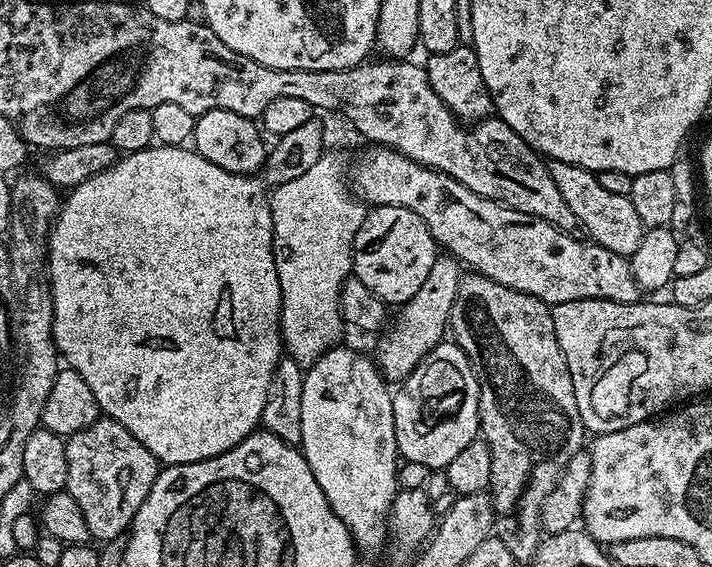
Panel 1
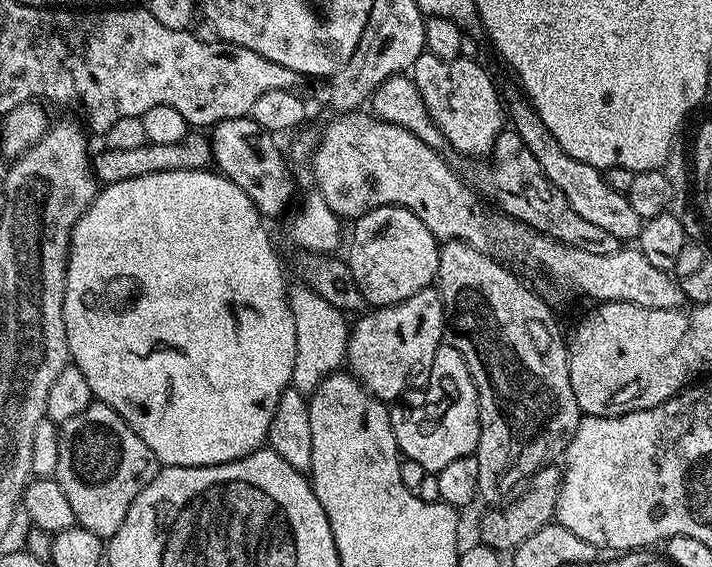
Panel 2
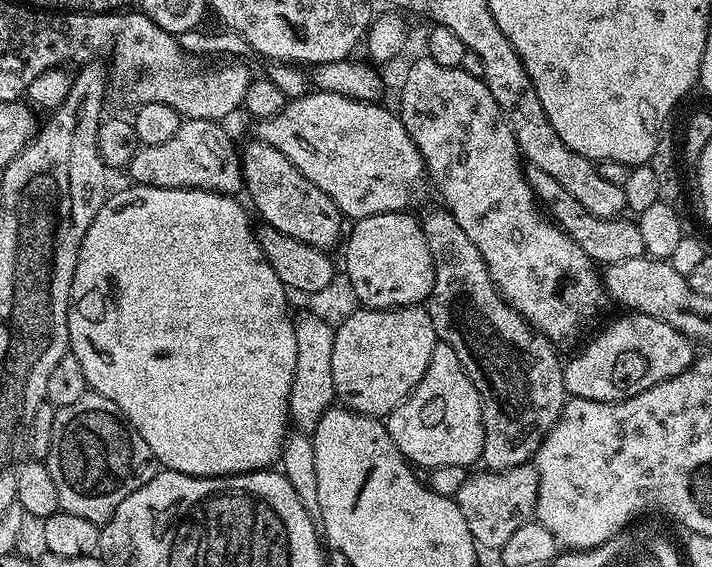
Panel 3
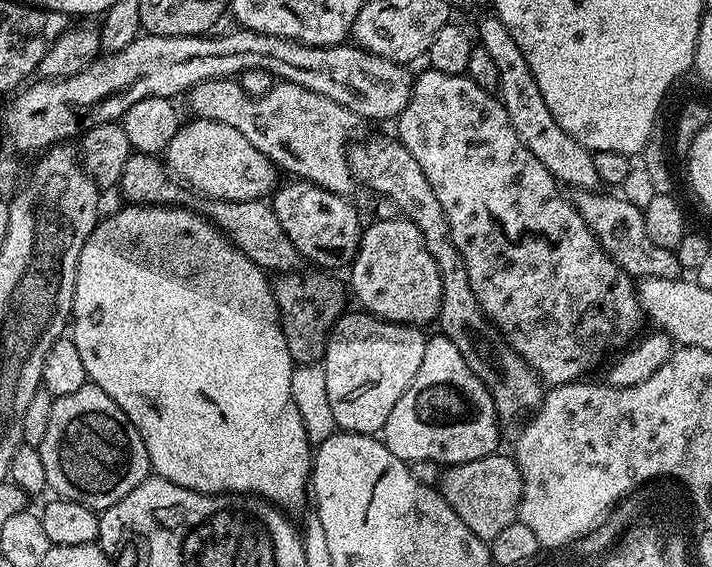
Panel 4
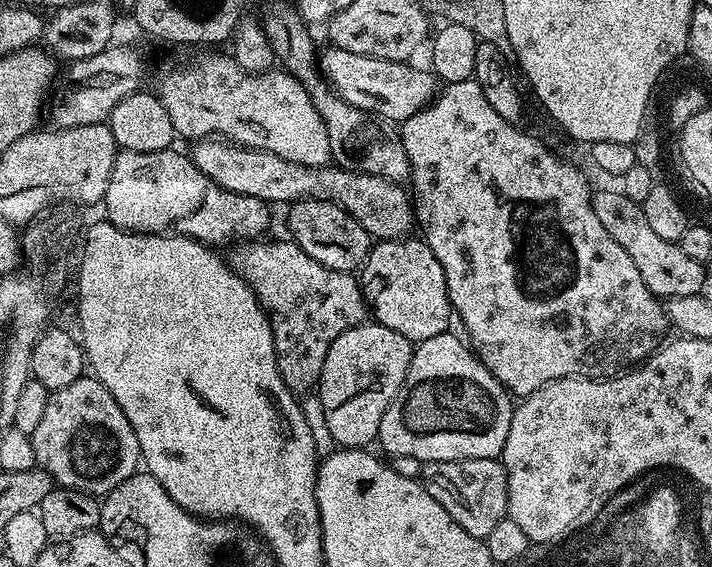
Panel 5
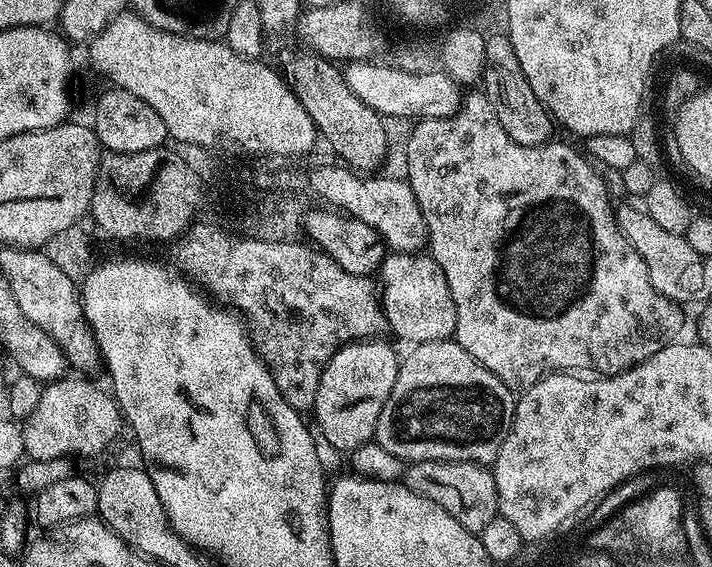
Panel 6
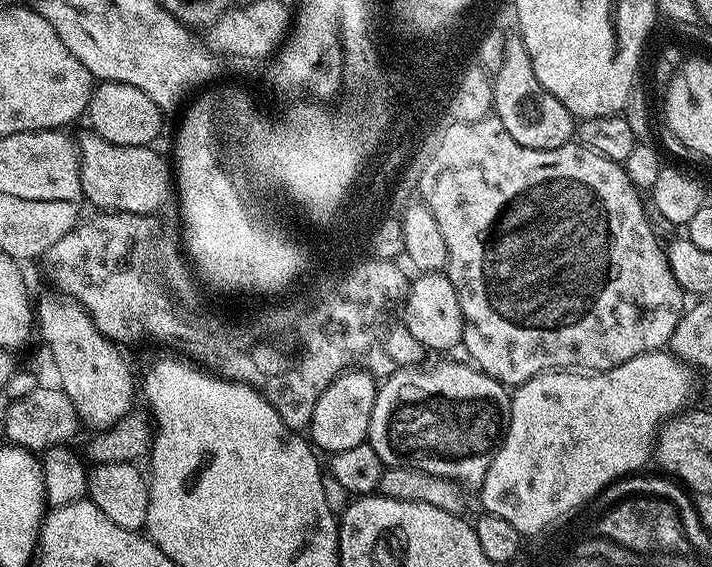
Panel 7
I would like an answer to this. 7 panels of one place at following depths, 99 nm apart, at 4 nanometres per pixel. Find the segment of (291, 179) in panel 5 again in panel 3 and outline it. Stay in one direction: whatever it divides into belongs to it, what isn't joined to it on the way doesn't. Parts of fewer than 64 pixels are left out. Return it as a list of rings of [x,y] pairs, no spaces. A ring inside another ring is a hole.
[[[181,119],[178,130],[166,142],[145,144],[130,158],[126,175],[132,184],[159,188],[201,188],[207,192],[236,194],[244,188],[241,149],[236,148],[223,123],[215,120]]]

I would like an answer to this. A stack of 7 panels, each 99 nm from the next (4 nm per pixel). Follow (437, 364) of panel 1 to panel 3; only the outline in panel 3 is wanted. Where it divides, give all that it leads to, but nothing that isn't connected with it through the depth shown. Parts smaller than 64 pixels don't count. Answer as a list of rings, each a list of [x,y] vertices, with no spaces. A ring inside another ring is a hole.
[[[437,342],[434,346],[434,354],[430,354],[430,366],[426,366],[426,374],[421,378],[420,385],[386,417],[386,423],[390,438],[396,443],[405,460],[416,466],[421,464],[424,470],[438,466],[468,468],[484,455],[484,423],[480,395],[474,382],[470,382],[462,362],[458,362],[458,354],[454,354],[452,347],[443,342]]]

